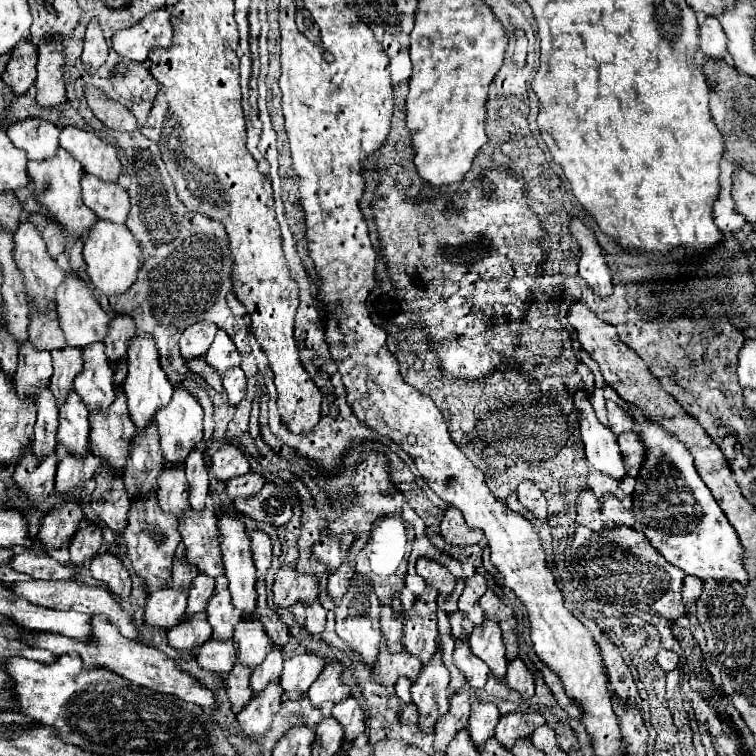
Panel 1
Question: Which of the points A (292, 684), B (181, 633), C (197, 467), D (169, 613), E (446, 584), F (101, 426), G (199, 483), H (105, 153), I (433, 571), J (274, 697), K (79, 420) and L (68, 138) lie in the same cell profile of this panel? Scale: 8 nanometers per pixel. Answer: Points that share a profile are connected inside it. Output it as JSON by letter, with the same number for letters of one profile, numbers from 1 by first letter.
{"A":1,"B":2,"C":3,"D":4,"E":5,"F":6,"G":3,"H":7,"I":5,"J":8,"K":9,"L":7}

